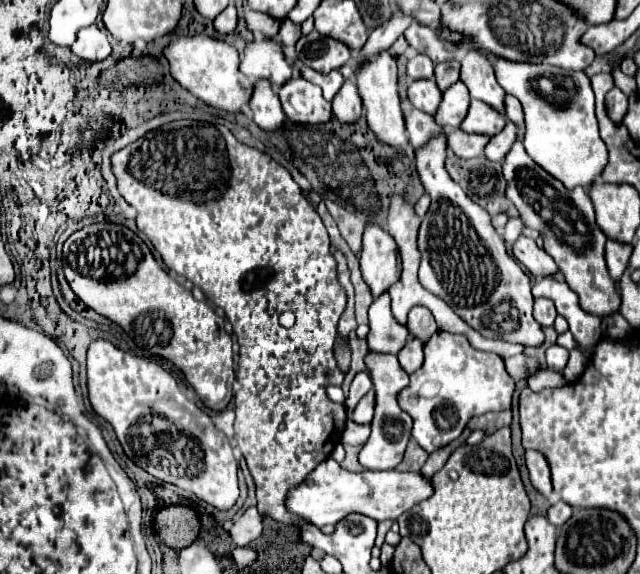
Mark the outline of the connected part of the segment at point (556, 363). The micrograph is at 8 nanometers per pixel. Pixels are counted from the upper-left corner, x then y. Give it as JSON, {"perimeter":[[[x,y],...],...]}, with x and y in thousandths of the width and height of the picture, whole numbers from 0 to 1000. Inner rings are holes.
{"perimeter":[[[863,601],[856,611],[853,611],[853,636],[863,643],[863,646],[878,646],[888,632],[888,608],[875,605],[875,601]]]}

